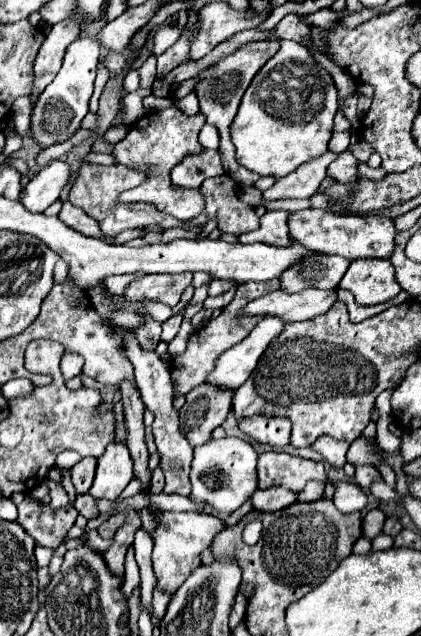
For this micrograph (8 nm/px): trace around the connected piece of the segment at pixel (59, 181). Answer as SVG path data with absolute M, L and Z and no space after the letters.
M53 160L23 186L19 202L29 212L43 212L47 206L59 200L59 194L63 186L69 182L69 178L71 178L69 166L61 160Z

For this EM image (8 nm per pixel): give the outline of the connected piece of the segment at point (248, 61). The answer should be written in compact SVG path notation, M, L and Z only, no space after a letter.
M251 42L251 44L245 44L241 48L237 48L235 52L223 56L221 60L217 60L213 66L201 70L197 74L197 84L193 88L193 92L197 94L199 98L199 106L201 106L201 114L205 116L207 124L213 124L217 130L219 130L219 154L221 154L221 162L223 162L223 168L225 168L225 174L231 176L241 188L247 188L247 186L253 186L253 182L259 178L255 176L253 172L247 172L243 166L239 166L235 162L235 148L229 140L229 124L231 120L235 118L235 112L239 108L239 102L241 102L241 96L243 92L247 90L247 84L251 84L253 76L263 68L263 64L279 50L279 46L271 46L271 42Z

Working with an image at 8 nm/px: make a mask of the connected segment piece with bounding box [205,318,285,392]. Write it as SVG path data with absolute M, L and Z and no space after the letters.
M271 318L259 320L259 324L251 330L251 334L243 342L225 350L217 358L213 372L207 376L205 382L211 386L217 386L221 390L235 392L239 386L243 386L247 382L247 378L255 370L261 354L265 352L269 342L275 336L279 336L283 326L285 324L281 320L271 320Z

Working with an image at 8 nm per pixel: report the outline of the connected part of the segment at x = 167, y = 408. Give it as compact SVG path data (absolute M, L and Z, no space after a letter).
M131 330L125 332L127 348L125 354L131 360L135 368L135 382L141 390L145 406L153 412L155 422L153 422L153 436L157 450L161 454L161 470L165 474L165 494L181 494L181 496L191 496L191 482L189 482L189 470L191 470L191 460L193 460L193 448L187 444L183 434L179 432L179 416L177 410L173 408L173 386L169 378L169 366L155 354L155 352L143 352L139 344L135 344L135 336L131 336Z

